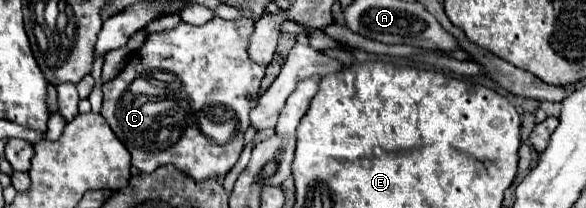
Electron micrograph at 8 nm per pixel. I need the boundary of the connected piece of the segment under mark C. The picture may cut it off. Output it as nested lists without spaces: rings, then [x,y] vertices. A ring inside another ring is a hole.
[[[212,18],[204,26],[192,26],[192,24],[180,22],[174,30],[154,32],[148,36],[148,42],[140,50],[132,52],[126,68],[114,80],[102,86],[102,92],[104,92],[102,116],[110,124],[112,132],[120,138],[120,142],[128,148],[134,168],[138,168],[140,172],[154,172],[158,166],[172,164],[180,172],[192,176],[192,180],[204,180],[204,178],[226,174],[232,170],[232,166],[236,164],[244,148],[242,138],[250,124],[248,114],[258,104],[260,80],[264,76],[264,66],[252,62],[248,56],[248,40],[250,40],[252,28],[254,28],[254,20],[250,18],[236,18],[236,20]],[[150,70],[164,72],[164,88],[142,88],[142,90],[130,88],[136,78],[144,78]],[[204,106],[226,106],[238,114],[238,128],[232,140],[226,142],[224,146],[212,144],[212,140],[200,132],[196,112],[188,112],[188,110],[202,110]]]

